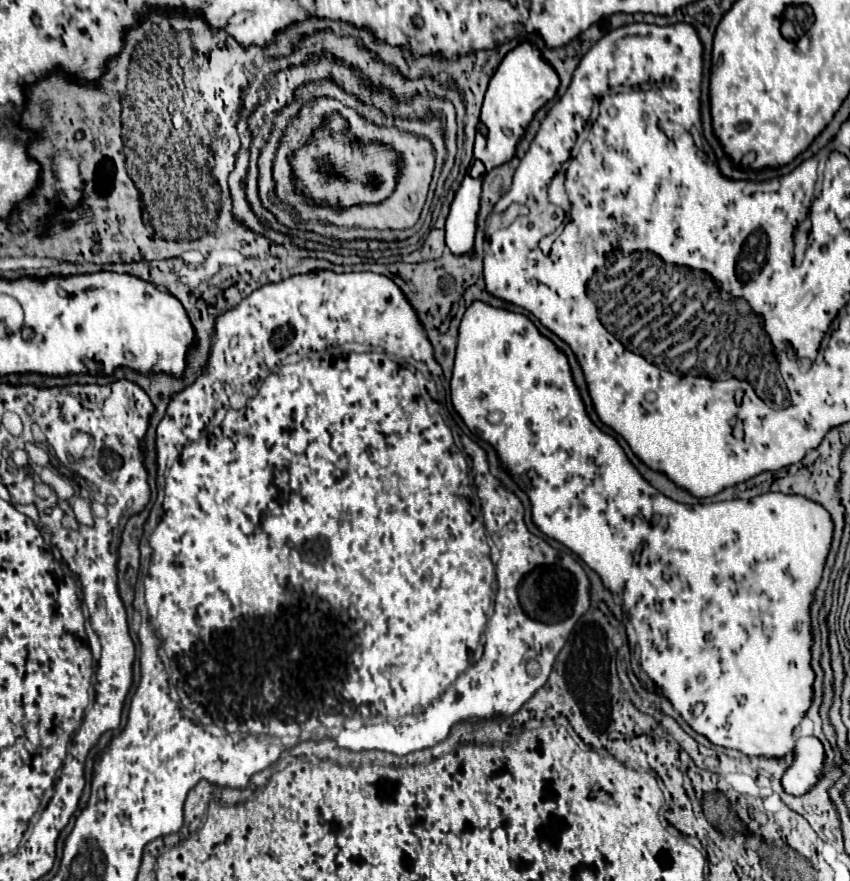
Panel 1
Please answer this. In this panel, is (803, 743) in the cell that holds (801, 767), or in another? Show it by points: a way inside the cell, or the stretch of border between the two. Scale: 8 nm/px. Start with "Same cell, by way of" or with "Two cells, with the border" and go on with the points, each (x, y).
Same cell, by way of (805, 755)

